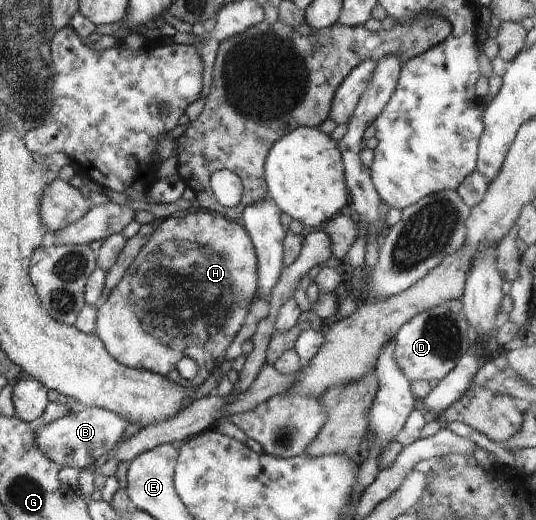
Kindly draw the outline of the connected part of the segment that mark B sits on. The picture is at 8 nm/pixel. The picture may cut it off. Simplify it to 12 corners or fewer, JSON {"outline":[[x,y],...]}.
{"outline":[[83,407],[34,431],[58,466],[89,467],[129,425],[112,411]]}

